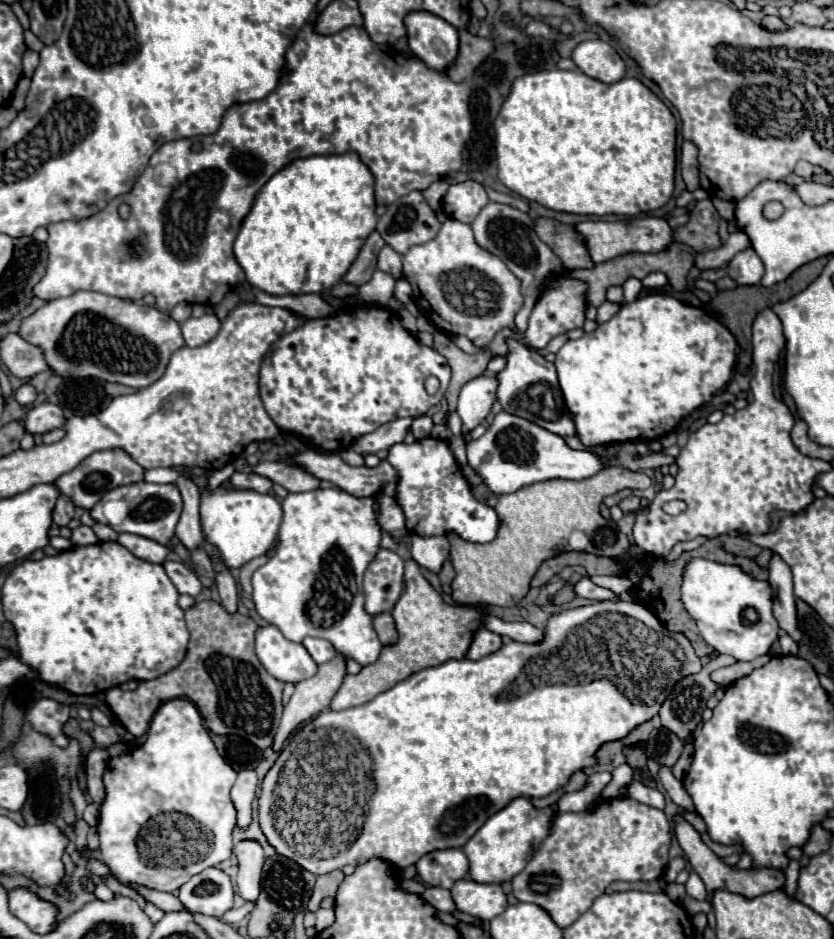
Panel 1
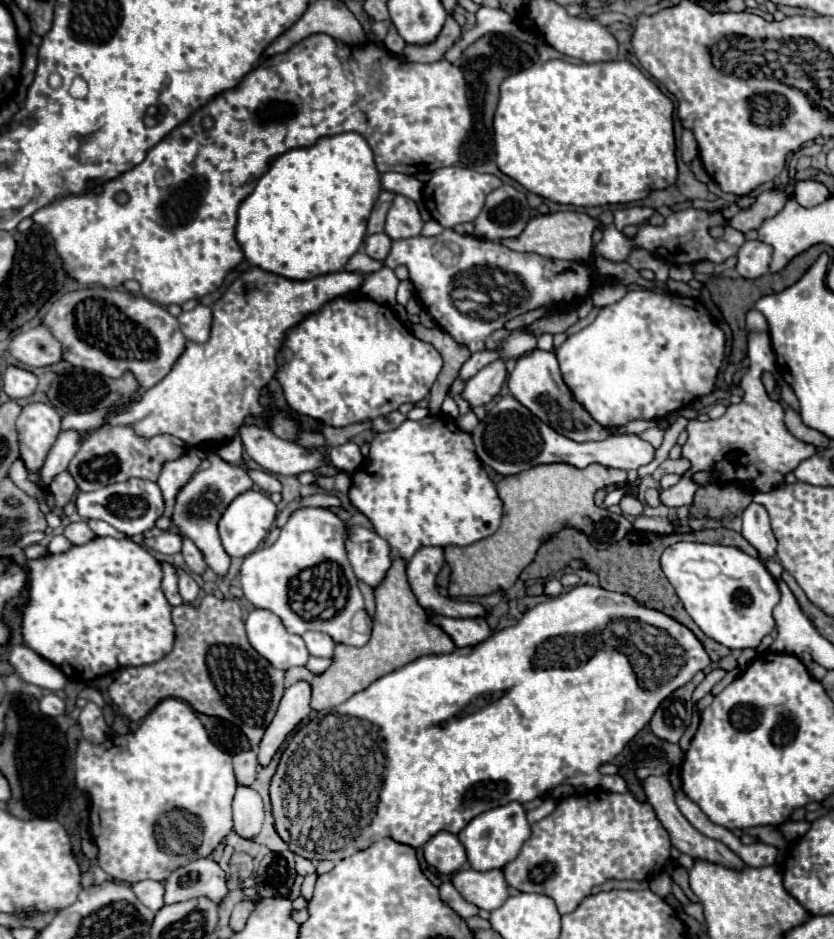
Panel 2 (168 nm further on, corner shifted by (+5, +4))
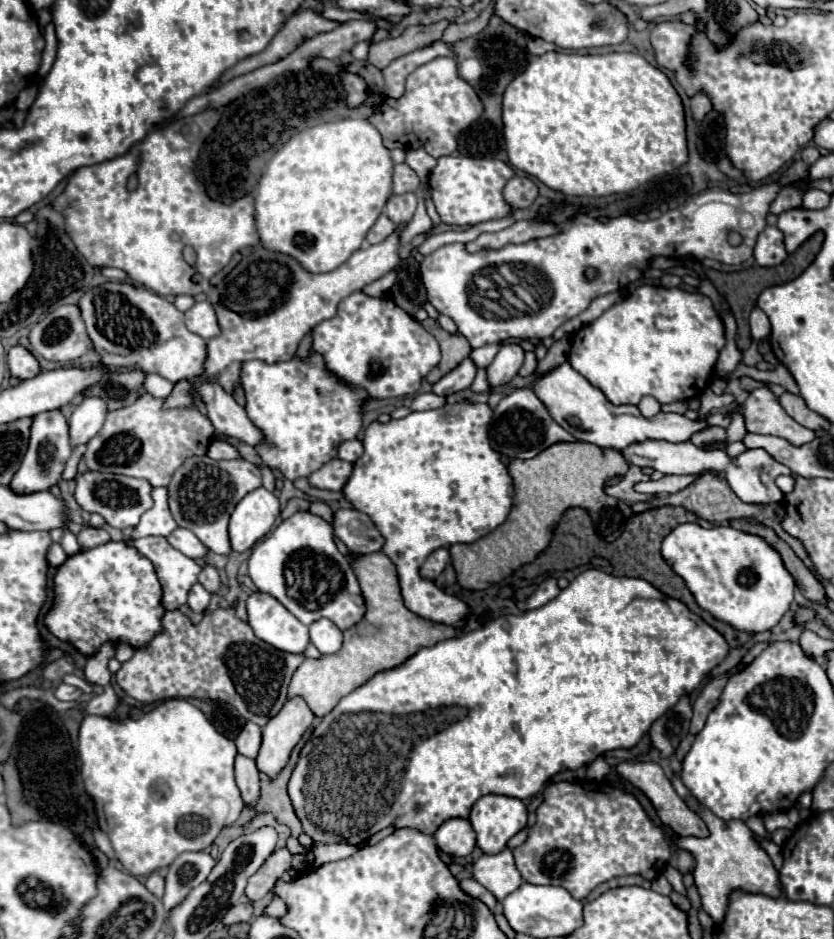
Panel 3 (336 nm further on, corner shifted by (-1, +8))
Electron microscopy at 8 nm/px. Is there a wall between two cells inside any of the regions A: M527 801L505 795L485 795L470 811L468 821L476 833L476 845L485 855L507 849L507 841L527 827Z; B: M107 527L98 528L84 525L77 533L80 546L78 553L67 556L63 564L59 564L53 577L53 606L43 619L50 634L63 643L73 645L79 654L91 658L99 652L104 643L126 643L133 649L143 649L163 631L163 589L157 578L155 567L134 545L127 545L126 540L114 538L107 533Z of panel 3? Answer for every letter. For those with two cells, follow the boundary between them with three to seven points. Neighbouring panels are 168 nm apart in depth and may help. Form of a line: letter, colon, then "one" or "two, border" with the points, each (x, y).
A: one
B: two, border (113, 538), (101, 544), (80, 550)

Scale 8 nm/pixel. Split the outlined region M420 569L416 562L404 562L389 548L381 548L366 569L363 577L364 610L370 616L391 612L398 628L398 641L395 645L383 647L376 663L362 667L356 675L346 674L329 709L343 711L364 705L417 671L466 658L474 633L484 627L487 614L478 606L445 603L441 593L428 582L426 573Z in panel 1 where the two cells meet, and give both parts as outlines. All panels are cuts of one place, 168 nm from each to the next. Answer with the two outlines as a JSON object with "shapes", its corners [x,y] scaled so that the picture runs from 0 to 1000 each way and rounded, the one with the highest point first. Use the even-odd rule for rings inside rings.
{"shapes":[[[[457,584],[435,614],[436,650],[444,656],[470,652],[484,628],[486,599],[466,584]]],[[[495,596],[486,597],[484,628],[469,652],[477,669],[476,685],[459,689],[453,704],[434,710],[429,718],[415,718],[394,755],[411,757],[418,753],[436,751],[500,715],[524,710],[535,704],[559,701],[568,674],[580,668],[580,657],[584,654],[573,645],[534,642],[529,632],[513,620],[511,610],[504,606],[505,603]]]]}

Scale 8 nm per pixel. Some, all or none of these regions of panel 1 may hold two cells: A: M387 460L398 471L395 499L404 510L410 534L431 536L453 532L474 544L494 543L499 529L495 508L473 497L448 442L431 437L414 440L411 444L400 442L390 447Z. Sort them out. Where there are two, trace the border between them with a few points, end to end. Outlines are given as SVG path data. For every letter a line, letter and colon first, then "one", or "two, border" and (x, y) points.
A: one

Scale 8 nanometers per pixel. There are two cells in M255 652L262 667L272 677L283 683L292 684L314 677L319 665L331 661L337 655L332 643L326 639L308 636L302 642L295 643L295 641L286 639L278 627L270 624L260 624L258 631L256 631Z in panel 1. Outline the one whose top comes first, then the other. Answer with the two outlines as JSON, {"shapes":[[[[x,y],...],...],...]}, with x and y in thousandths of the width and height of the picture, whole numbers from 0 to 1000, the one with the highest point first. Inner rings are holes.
{"shapes":[[[[312,665],[306,678],[307,699],[314,707],[314,710],[333,725],[339,727],[360,727],[365,723],[376,721],[381,715],[381,707],[372,700],[372,695],[362,685],[354,685],[341,678],[333,668],[324,665]]],[[[366,678],[361,684],[372,695],[372,700],[376,702],[379,707],[386,708],[397,704],[404,698],[403,691],[398,688],[396,683],[381,678]]]]}

